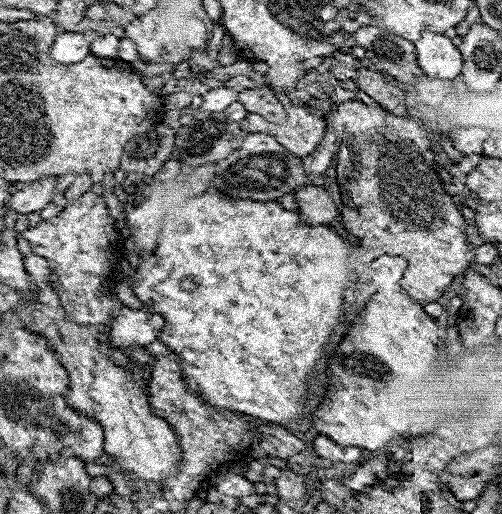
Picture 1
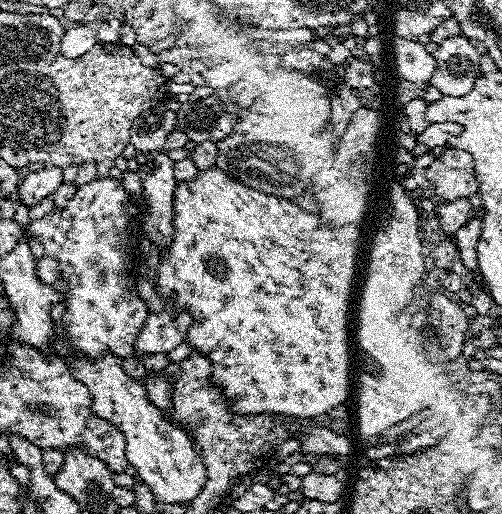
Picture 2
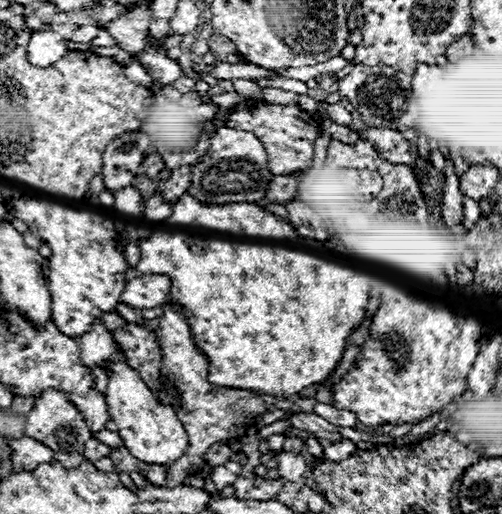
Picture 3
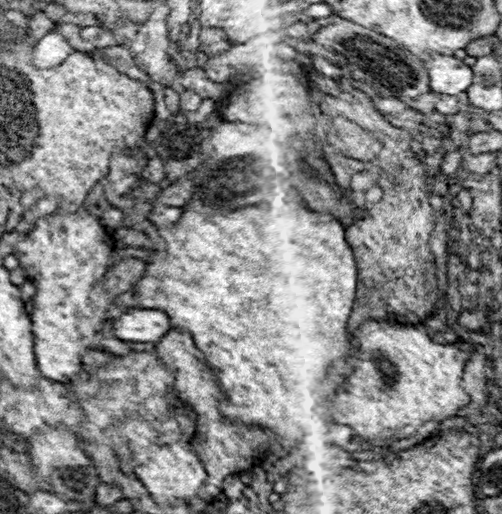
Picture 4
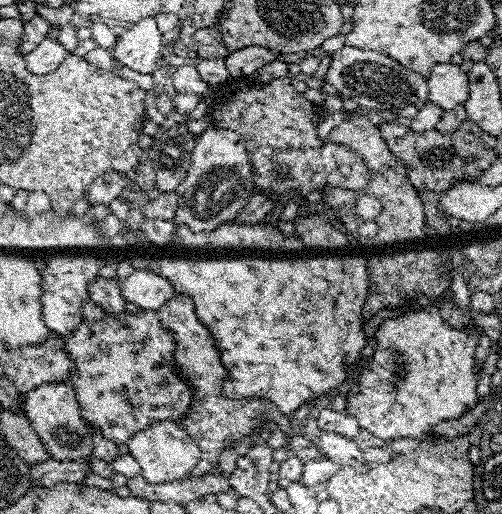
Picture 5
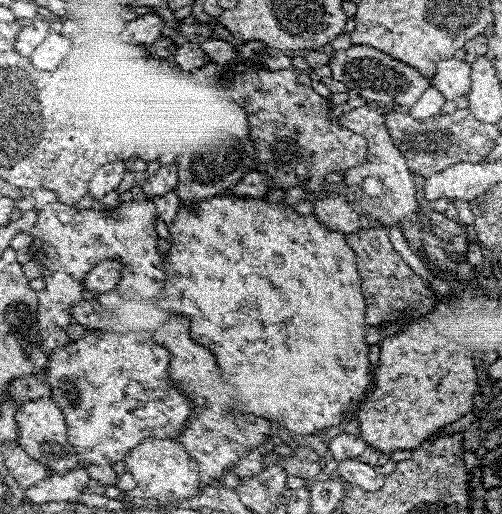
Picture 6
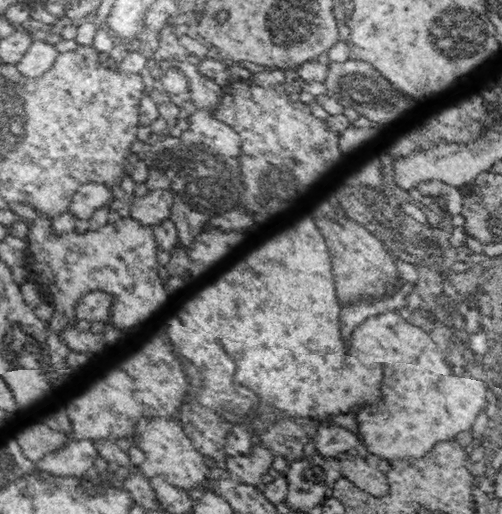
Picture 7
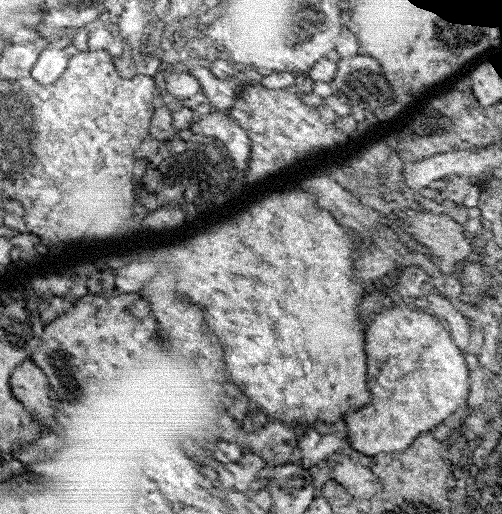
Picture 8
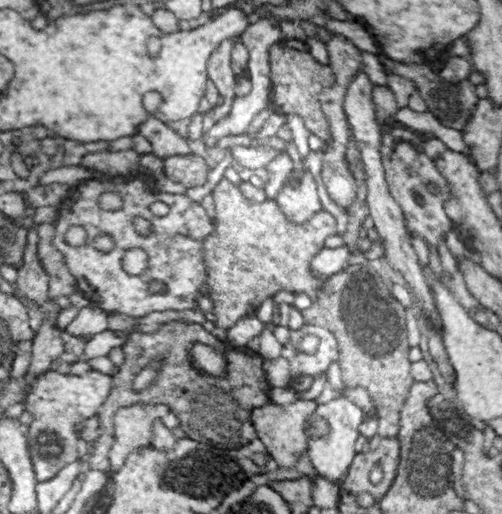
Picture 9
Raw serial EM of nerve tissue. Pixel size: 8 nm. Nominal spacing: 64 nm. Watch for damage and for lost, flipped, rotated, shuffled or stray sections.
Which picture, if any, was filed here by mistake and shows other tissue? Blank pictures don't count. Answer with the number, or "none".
9

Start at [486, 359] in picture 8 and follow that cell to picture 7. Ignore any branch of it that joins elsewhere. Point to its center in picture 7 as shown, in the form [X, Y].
[479, 344]

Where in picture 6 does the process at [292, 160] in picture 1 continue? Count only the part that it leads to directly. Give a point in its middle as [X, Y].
[220, 151]

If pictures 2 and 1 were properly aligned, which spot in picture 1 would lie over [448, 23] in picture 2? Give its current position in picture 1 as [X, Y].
[472, 15]

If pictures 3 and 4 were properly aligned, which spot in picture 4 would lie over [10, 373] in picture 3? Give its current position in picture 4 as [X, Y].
[3, 418]

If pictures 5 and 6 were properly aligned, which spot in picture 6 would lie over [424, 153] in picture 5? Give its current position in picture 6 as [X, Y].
[422, 137]

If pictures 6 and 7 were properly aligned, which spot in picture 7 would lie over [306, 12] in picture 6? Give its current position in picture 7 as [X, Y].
[301, 23]

